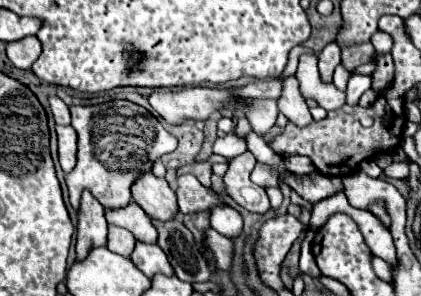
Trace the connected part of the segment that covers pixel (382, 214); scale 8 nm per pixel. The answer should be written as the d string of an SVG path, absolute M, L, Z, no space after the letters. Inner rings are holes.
M374 201L374 203L368 207L368 211L370 211L372 215L376 215L376 217L382 221L382 225L384 225L386 229L390 227L390 215L388 215L388 211L386 211L384 201Z

